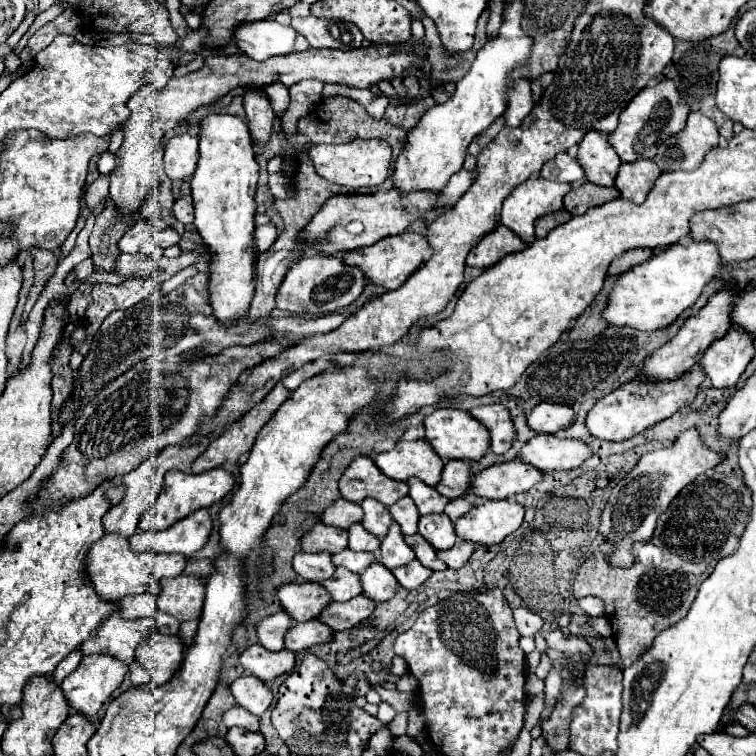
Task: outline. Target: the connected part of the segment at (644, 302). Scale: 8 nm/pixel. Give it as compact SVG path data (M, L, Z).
M692 242L688 246L672 244L616 280L602 318L616 326L626 324L640 330L664 328L698 300L704 286L718 274L720 262L722 258L714 242Z

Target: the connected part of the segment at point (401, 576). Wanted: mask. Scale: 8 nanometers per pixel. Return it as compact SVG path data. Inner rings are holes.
M412 560L410 564L392 570L392 574L394 574L396 580L400 582L400 586L404 586L404 588L408 588L408 590L414 590L414 588L422 586L422 584L426 582L426 578L432 576L432 570L424 568L418 560Z

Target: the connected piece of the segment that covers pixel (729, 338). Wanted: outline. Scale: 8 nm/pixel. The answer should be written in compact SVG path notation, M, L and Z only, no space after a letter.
M730 328L724 338L710 344L698 366L704 370L712 388L730 388L738 382L752 356L752 336L740 332L740 328Z

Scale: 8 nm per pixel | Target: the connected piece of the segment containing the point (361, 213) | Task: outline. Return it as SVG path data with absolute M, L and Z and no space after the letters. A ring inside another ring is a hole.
M396 188L388 192L374 194L352 194L352 196L332 196L324 208L310 220L306 230L298 236L302 242L318 242L320 252L336 254L338 250L356 250L360 246L374 244L386 236L406 232L416 220L422 220L426 226L436 220L448 208L436 208L436 200L442 192L410 192L404 194Z

